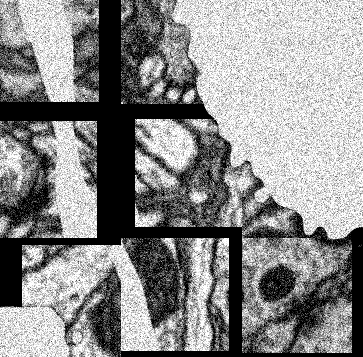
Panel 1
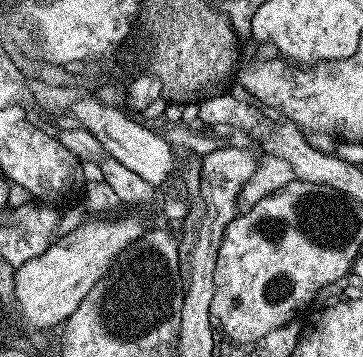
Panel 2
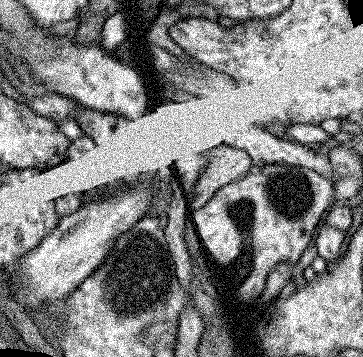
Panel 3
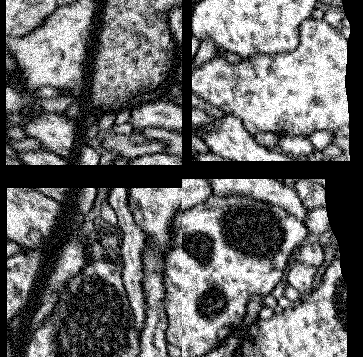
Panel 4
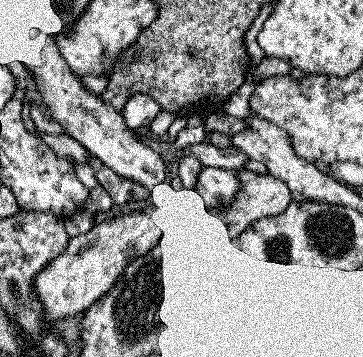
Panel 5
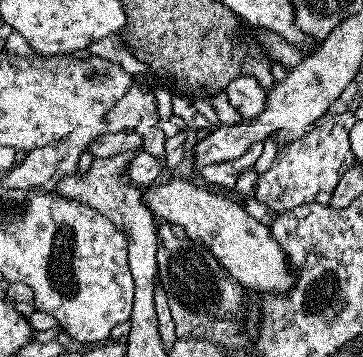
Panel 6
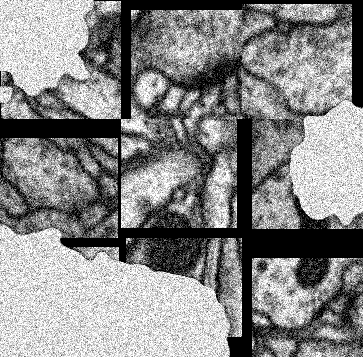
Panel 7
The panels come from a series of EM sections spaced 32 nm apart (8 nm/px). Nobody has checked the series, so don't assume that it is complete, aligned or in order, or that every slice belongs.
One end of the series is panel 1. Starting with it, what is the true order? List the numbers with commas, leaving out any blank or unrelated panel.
1, 2, 4, 3, 5, 7, 6

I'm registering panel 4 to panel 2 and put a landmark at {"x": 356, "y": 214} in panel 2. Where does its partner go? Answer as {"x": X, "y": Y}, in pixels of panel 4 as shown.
{"x": 281, "y": 224}

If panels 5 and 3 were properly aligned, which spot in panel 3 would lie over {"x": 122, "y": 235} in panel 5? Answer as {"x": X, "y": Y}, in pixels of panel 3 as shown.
{"x": 112, "y": 212}

